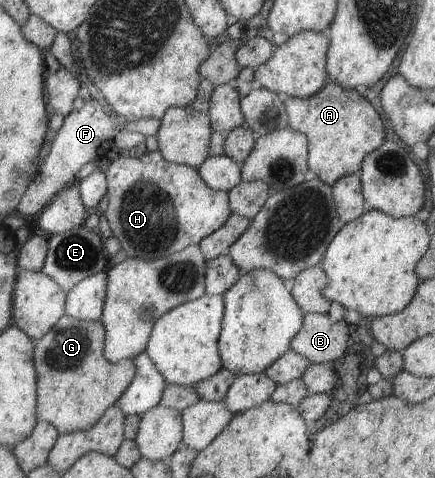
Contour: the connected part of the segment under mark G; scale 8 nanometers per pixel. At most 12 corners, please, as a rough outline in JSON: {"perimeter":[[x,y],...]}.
{"perimeter":[[62,315],[33,344],[36,415],[92,427],[136,373],[105,329]]}

